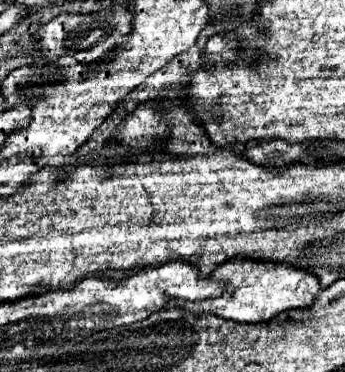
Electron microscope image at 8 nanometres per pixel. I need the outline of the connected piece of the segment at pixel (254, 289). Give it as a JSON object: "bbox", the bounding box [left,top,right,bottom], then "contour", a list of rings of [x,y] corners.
{"bbox":[173,258,323,322],"contour":[[[233,258],[221,264],[211,278],[219,278],[227,284],[227,294],[221,298],[201,300],[201,302],[173,302],[173,306],[189,310],[193,314],[211,312],[219,318],[235,320],[235,322],[269,322],[271,318],[279,316],[281,312],[293,310],[293,308],[307,308],[311,302],[315,302],[319,290],[323,290],[319,278],[303,268],[295,268],[289,264],[273,264],[273,262],[259,262],[251,258]]]}

